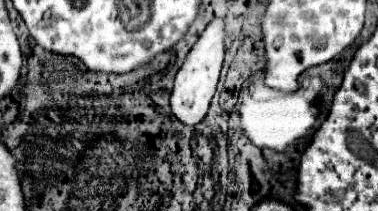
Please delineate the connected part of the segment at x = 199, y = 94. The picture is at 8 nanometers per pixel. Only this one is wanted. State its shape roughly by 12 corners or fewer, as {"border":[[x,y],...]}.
{"border":[[212,19],[188,51],[172,113],[200,123],[216,93],[226,41]]}

